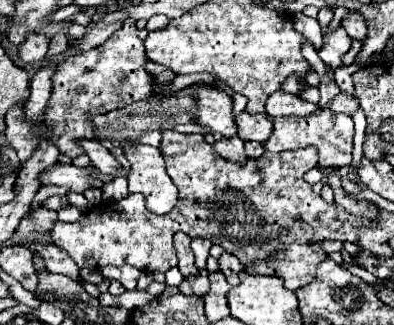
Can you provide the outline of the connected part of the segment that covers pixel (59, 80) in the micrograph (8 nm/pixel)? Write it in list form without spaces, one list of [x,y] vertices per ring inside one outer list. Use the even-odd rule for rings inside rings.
[[[127,19],[125,25],[113,33],[103,45],[81,51],[67,57],[55,71],[51,79],[51,99],[45,109],[49,121],[49,139],[57,143],[57,149],[75,159],[83,149],[75,143],[77,139],[91,139],[91,119],[99,113],[109,113],[113,109],[131,105],[135,101],[147,99],[153,91],[153,77],[145,71],[145,47],[137,35],[135,19]]]

